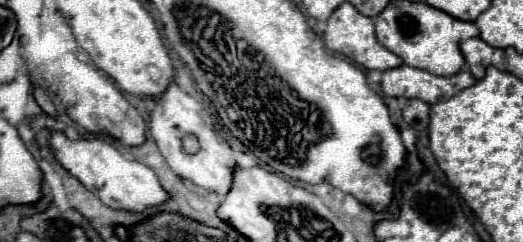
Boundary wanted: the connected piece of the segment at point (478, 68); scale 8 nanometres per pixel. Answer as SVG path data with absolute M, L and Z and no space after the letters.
M480 38L462 40L460 50L462 50L462 54L466 58L466 64L470 66L470 72L474 74L474 78L482 78L482 74L486 72L486 66L496 66L500 70L506 70L504 50L488 46Z

